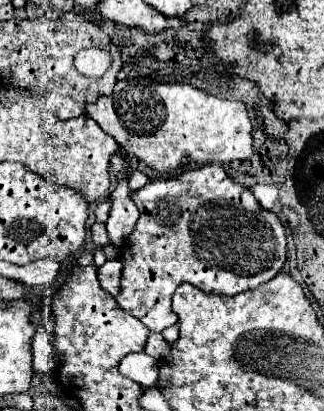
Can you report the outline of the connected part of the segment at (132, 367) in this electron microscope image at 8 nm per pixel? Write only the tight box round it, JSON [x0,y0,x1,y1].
[122,352,158,388]

